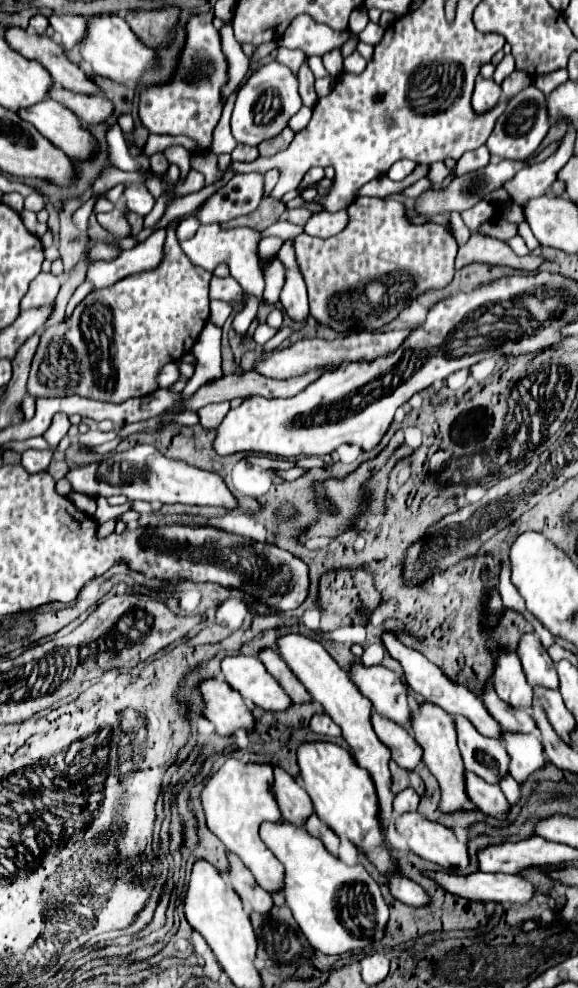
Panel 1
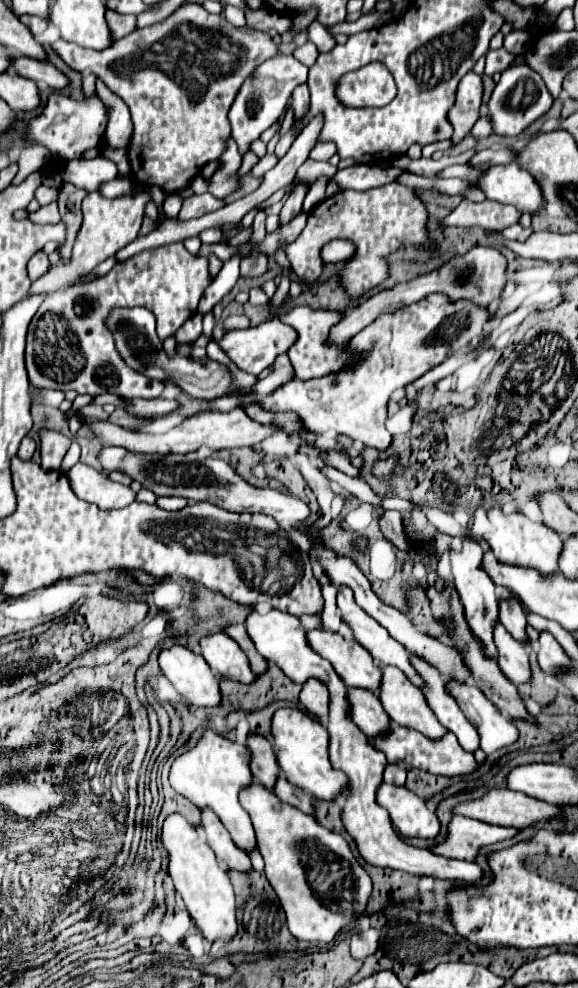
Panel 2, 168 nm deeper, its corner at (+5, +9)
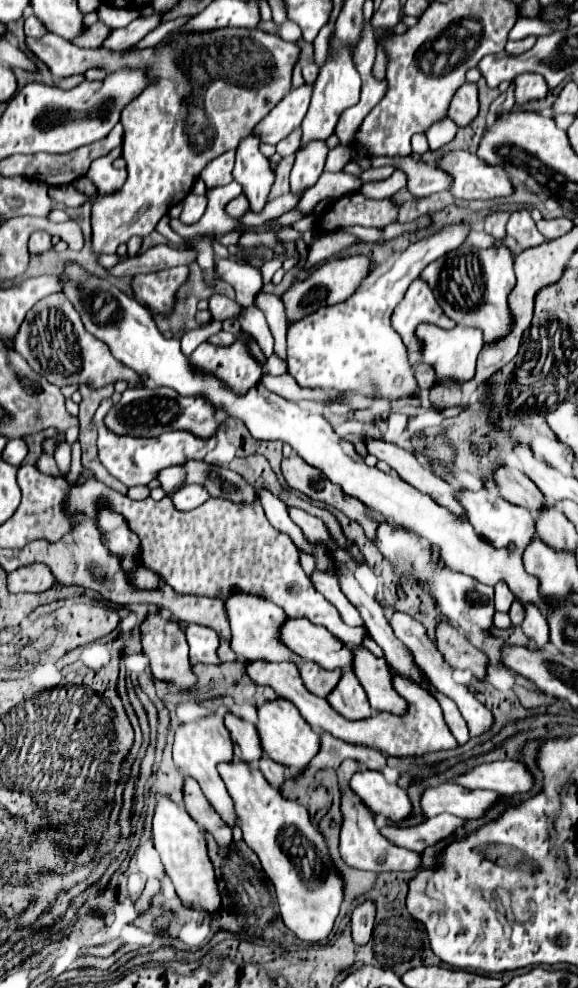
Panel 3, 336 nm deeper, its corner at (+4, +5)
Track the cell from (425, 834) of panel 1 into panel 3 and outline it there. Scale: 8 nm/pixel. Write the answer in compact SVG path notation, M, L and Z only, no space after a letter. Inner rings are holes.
M374 769L356 771L350 777L350 789L372 813L382 815L394 823L404 819L412 811L406 791L398 785L388 783L380 771Z

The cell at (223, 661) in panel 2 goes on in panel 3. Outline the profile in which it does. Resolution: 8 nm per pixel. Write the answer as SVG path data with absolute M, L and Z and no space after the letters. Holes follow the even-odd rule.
M186 623L184 633L188 639L192 663L220 663L220 659L216 659L218 637L214 629L196 623Z

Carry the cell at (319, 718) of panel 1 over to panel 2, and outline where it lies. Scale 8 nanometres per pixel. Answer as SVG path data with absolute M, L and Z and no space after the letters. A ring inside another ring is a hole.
M307 681L301 689L299 701L307 713L315 717L325 717L329 713L329 693L321 681Z

